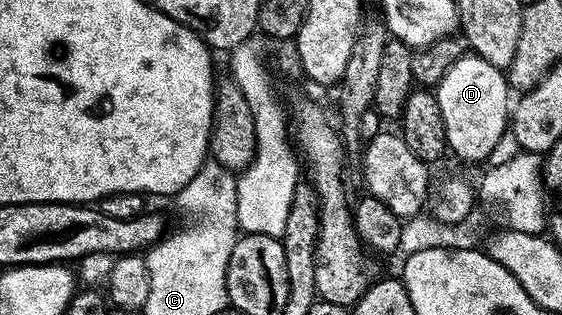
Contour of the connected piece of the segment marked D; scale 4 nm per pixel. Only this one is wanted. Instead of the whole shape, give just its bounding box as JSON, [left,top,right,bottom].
[434,52,510,162]

